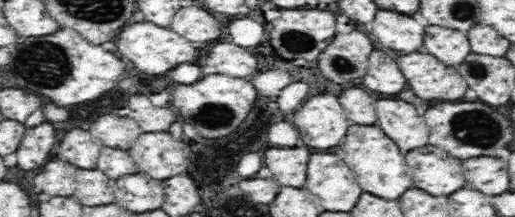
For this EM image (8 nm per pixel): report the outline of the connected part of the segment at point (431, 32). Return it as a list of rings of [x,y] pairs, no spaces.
[[[427,24],[423,44],[429,54],[432,53],[446,65],[462,63],[471,52],[467,32],[437,25]]]

